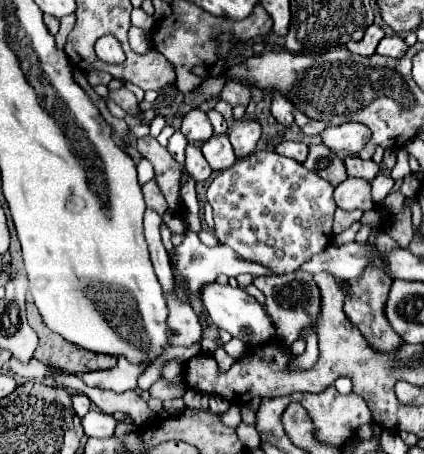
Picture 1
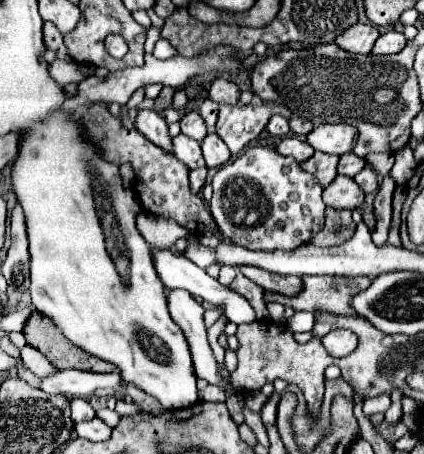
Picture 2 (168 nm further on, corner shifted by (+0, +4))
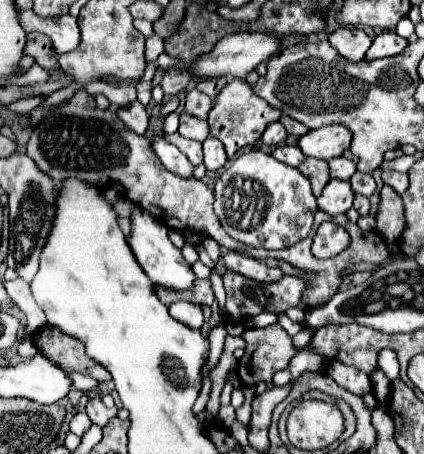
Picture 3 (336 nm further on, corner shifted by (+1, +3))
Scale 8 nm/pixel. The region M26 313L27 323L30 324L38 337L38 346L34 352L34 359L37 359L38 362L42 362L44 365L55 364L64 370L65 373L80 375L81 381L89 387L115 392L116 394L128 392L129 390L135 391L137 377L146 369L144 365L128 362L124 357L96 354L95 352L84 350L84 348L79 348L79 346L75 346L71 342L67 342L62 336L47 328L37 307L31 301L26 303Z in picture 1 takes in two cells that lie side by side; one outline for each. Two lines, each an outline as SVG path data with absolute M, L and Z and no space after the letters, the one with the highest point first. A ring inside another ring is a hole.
M31 301L26 303L27 323L30 324L38 337L38 346L34 359L44 365L55 364L65 373L83 375L96 370L110 370L117 365L118 357L106 354L96 354L84 348L79 348L62 336L49 330Z
M118 357L117 365L110 370L96 370L80 375L81 381L89 387L99 388L121 394L129 390L135 391L138 376L145 371L144 365L128 362Z

